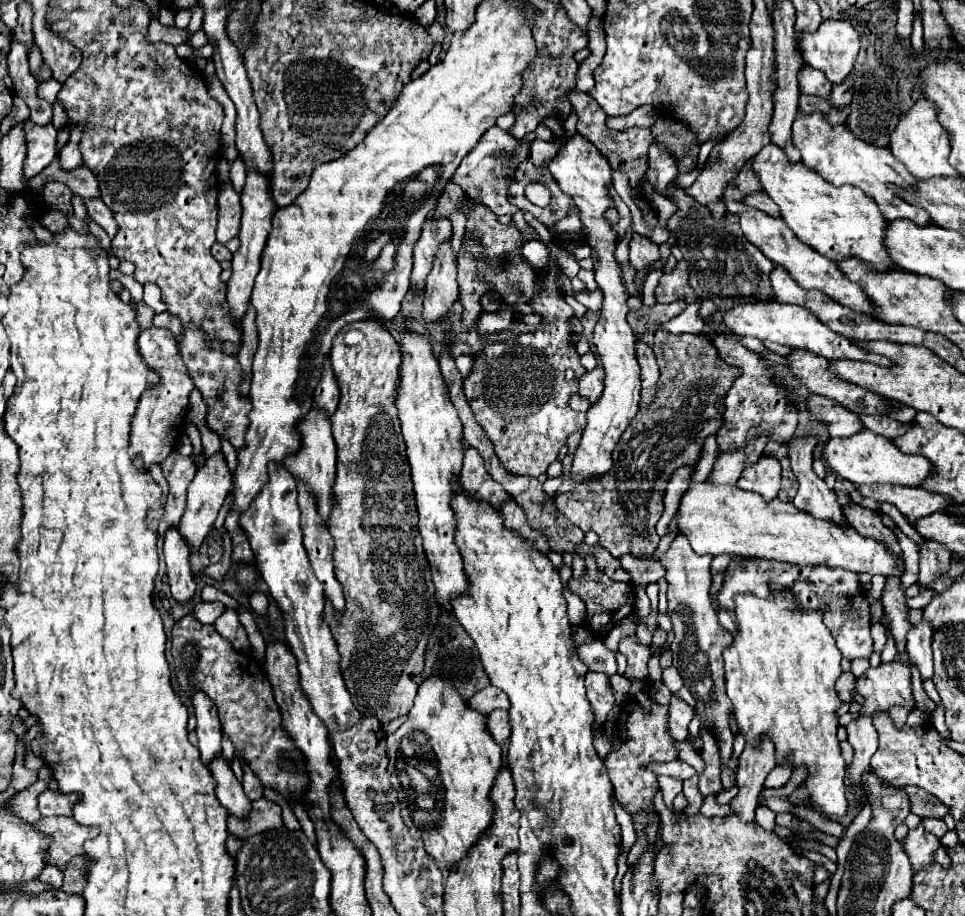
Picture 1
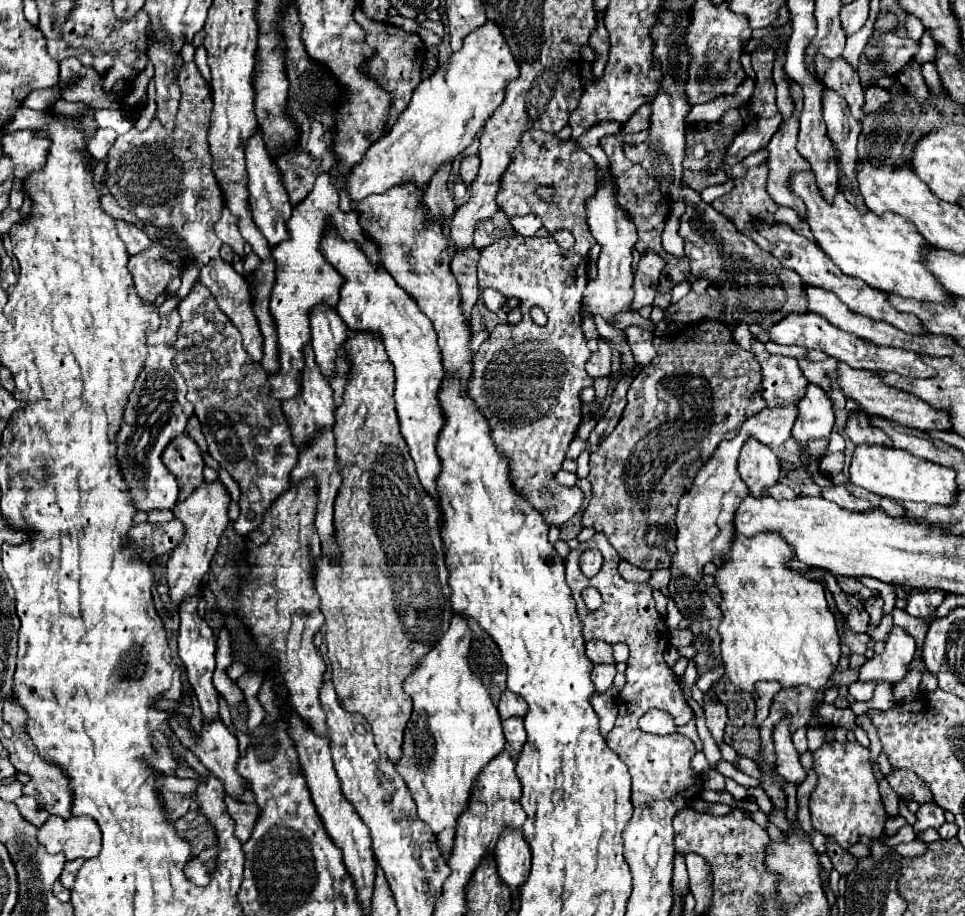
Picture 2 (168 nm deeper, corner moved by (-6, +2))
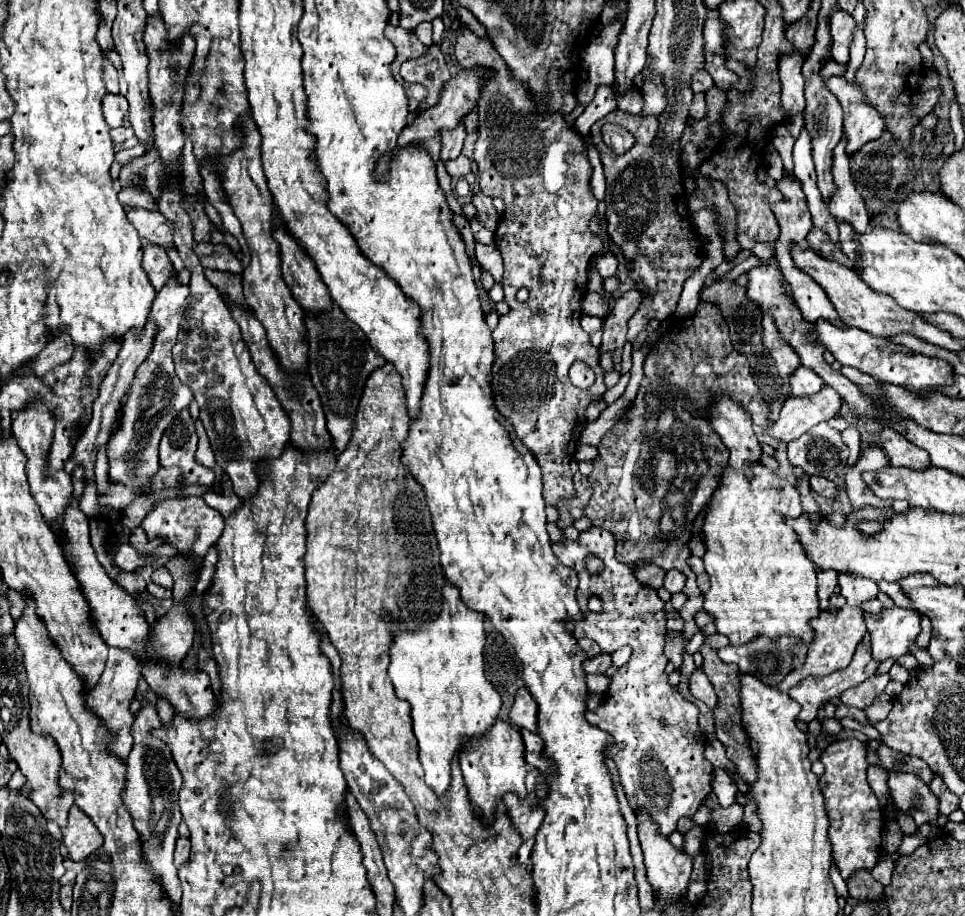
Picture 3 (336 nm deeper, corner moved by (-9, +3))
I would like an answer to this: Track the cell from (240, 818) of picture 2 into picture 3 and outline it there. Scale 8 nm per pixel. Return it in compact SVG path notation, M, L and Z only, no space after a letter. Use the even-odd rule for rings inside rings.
M178 837L176 853L174 853L174 865L176 867L184 865L188 861L188 857L190 857L190 841L188 841L188 837Z

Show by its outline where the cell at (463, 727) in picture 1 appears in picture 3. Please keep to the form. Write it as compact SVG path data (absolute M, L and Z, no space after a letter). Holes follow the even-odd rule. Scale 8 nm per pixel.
M450 583L444 587L444 609L440 611L438 619L424 623L418 629L398 629L396 639L390 649L390 667L388 675L396 689L396 697L408 701L412 705L412 721L414 721L414 735L418 739L418 757L424 767L426 785L442 797L450 789L452 781L452 761L462 755L464 745L468 741L484 737L498 719L500 713L500 695L494 685L484 675L484 615L478 611L468 609L458 595L458 589Z

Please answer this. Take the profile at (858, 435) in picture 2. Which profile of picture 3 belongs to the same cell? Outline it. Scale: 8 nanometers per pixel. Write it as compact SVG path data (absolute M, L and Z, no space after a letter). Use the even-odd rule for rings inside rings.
M882 429L880 431L880 447L888 455L890 463L896 467L912 467L912 469L926 469L930 465L928 453L924 449L916 447L908 439L904 439L894 429Z

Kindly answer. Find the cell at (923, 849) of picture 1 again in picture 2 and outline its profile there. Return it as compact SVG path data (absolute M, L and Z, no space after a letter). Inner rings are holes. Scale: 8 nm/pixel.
M927 802L921 804L917 812L917 822L915 822L915 832L923 832L925 828L939 828L945 822L945 810L937 806L937 802Z

